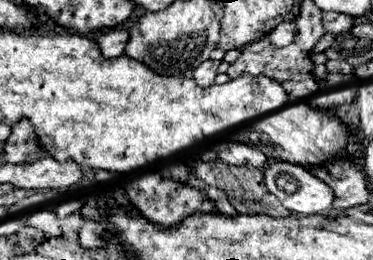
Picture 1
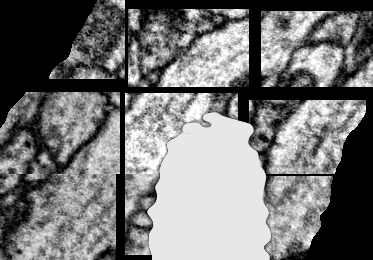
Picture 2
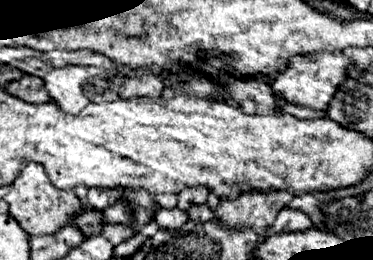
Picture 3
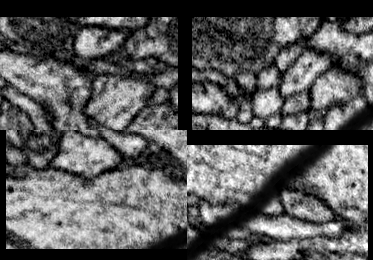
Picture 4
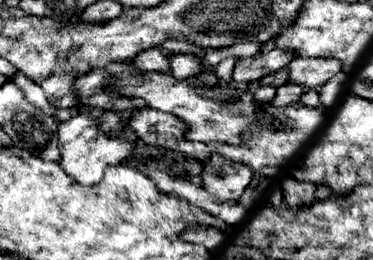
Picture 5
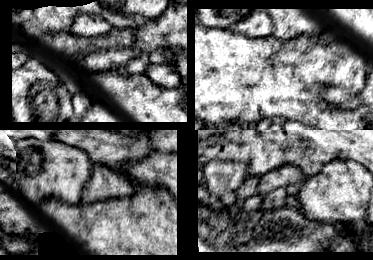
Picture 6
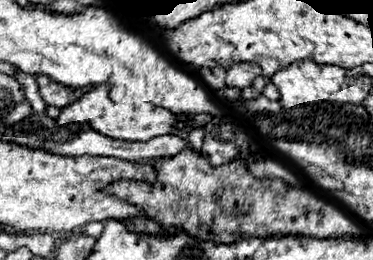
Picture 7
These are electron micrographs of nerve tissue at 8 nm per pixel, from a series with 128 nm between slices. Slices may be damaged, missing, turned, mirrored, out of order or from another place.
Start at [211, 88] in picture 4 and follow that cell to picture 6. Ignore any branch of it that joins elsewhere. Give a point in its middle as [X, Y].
[167, 76]

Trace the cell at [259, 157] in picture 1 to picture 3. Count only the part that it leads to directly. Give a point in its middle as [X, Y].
[151, 86]

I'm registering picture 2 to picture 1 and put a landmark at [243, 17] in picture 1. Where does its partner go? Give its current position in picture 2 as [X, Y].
[103, 11]

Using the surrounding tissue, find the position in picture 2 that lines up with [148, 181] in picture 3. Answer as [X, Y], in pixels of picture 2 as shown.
[167, 78]

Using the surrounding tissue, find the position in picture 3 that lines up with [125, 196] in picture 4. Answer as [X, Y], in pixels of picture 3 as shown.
[247, 53]

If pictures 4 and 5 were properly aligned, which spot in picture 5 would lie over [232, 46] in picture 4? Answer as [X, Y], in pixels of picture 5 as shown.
[235, 26]

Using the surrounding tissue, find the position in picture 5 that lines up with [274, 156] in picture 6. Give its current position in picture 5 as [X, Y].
[294, 51]

